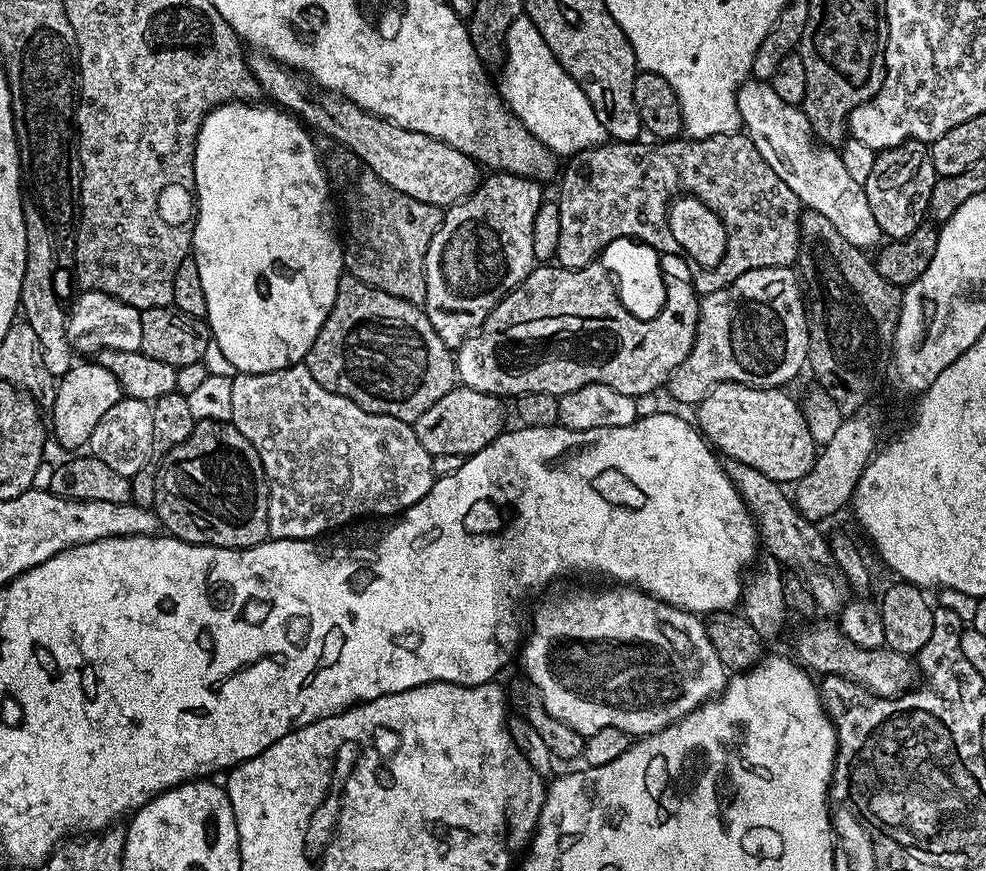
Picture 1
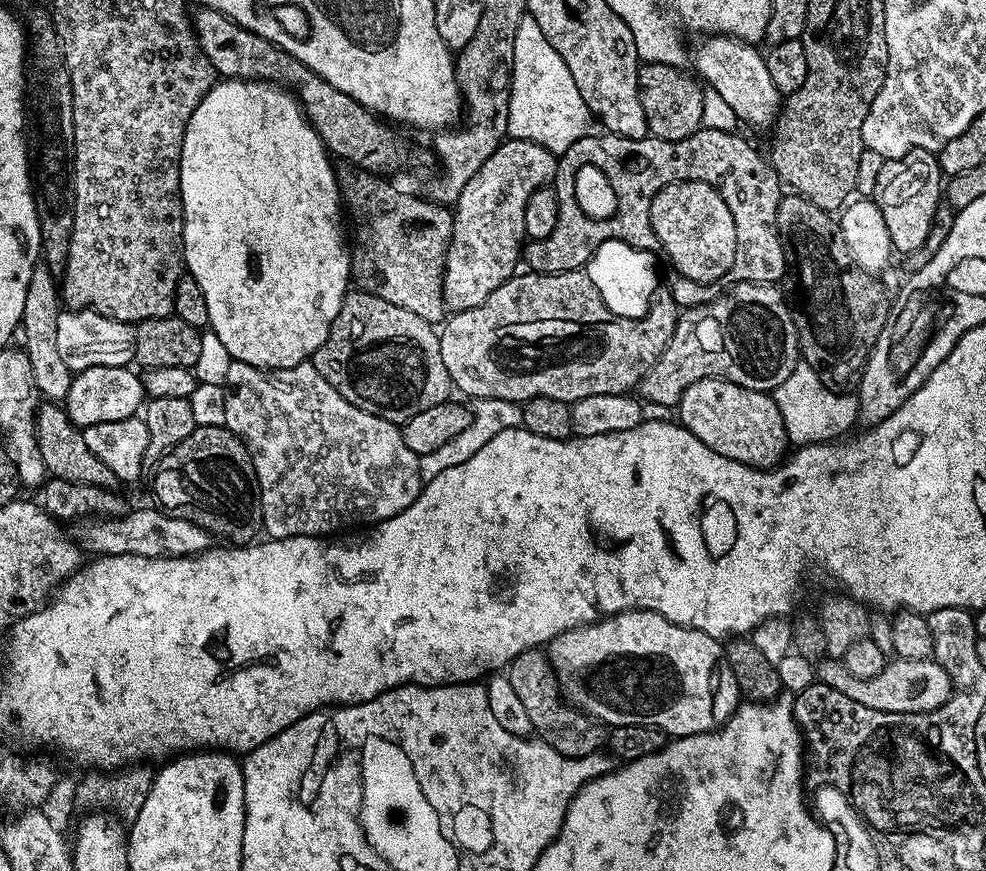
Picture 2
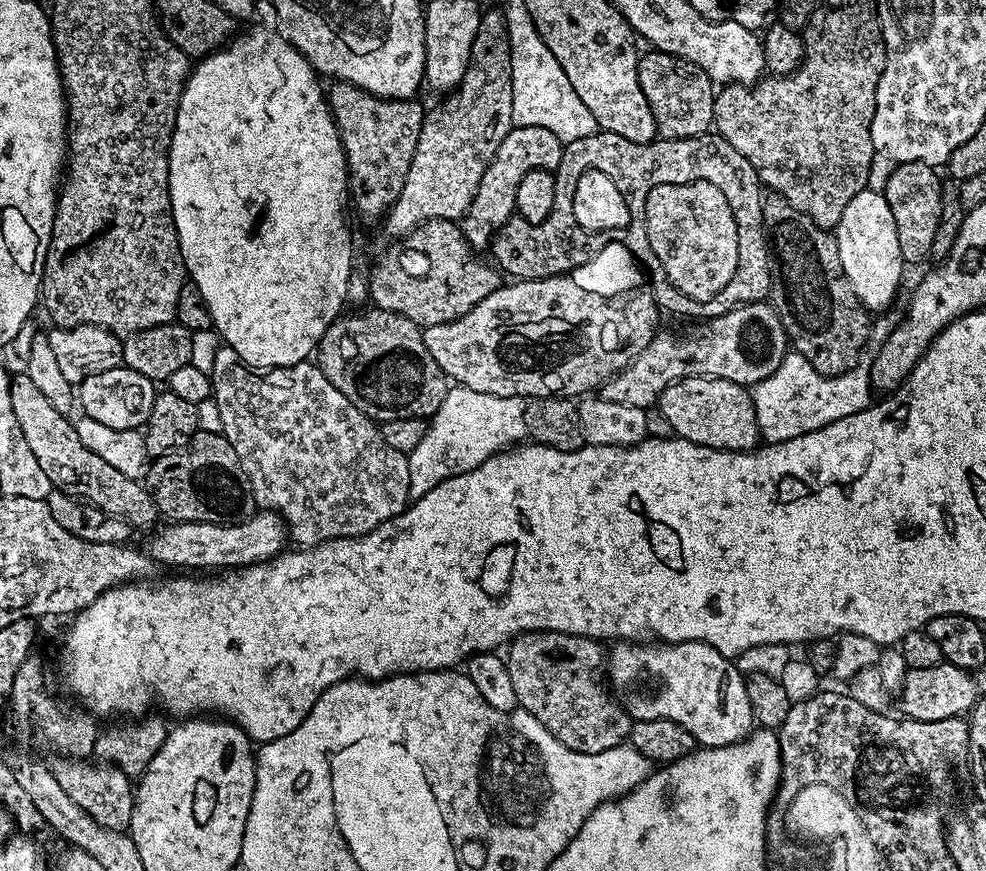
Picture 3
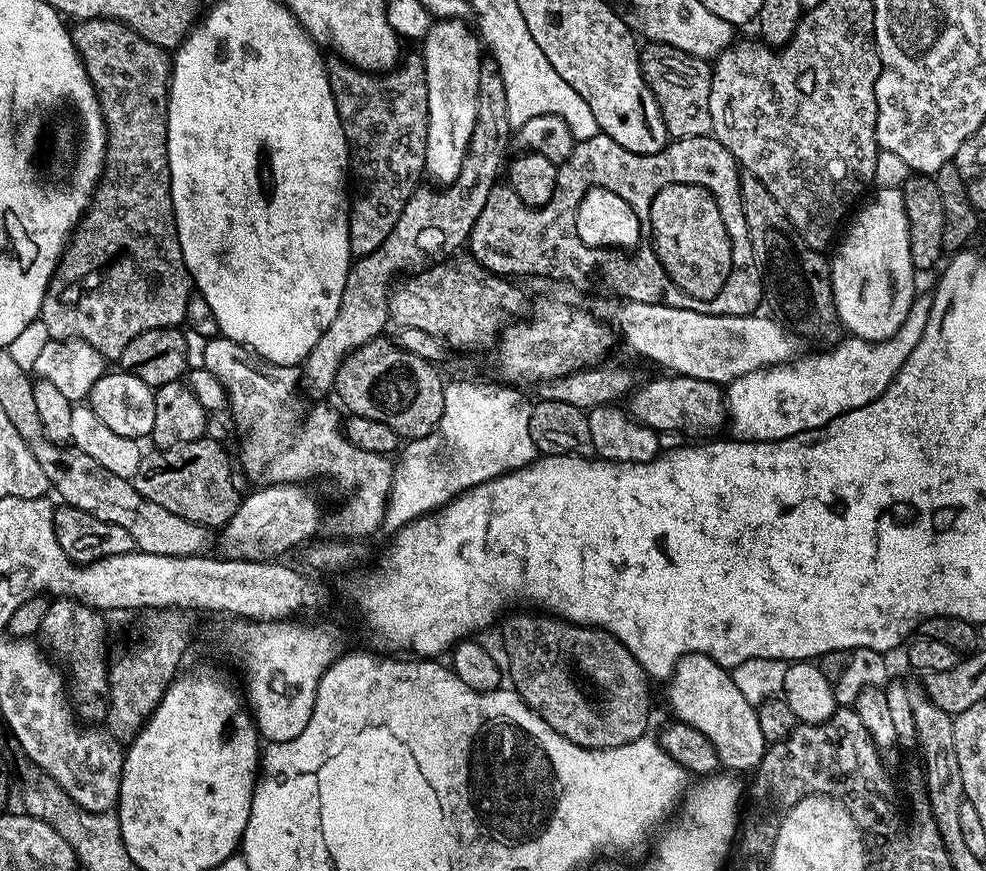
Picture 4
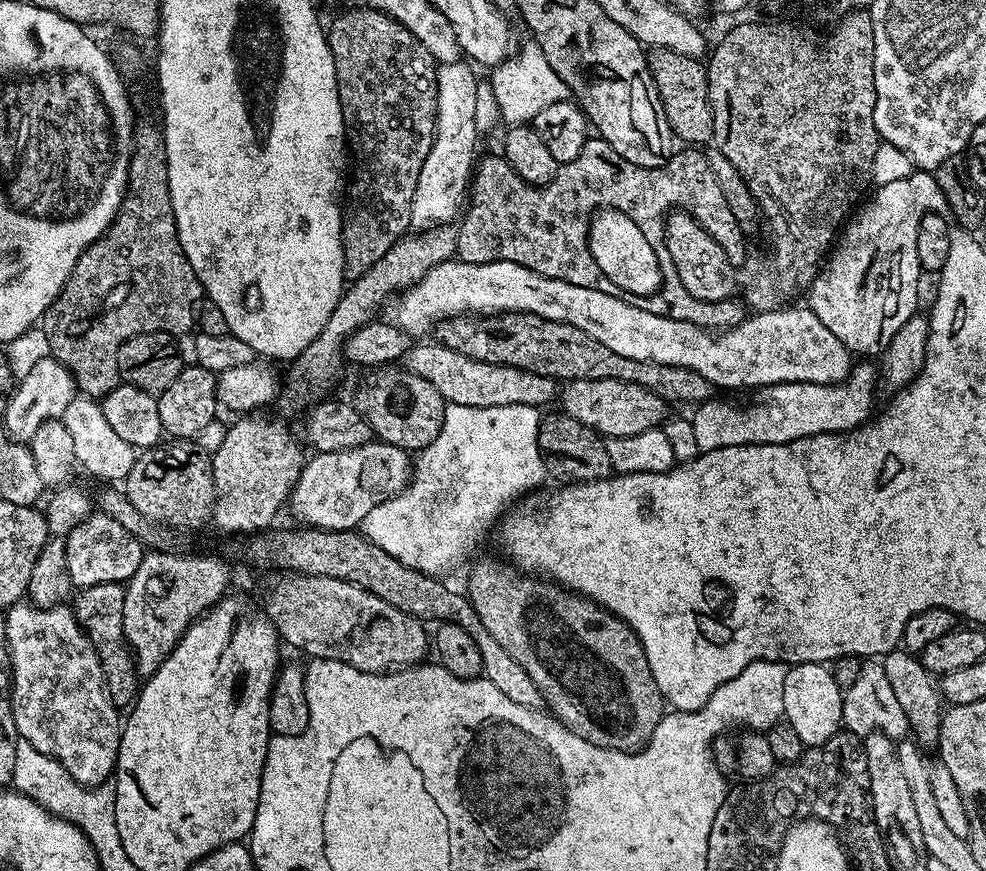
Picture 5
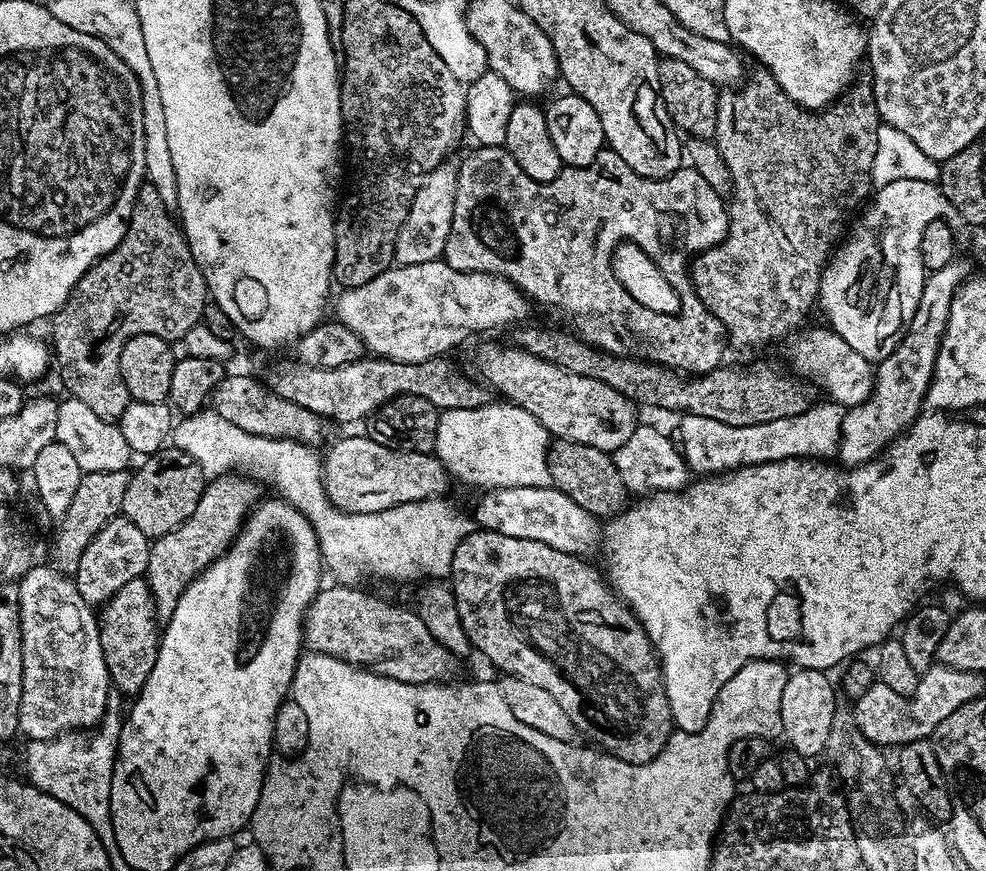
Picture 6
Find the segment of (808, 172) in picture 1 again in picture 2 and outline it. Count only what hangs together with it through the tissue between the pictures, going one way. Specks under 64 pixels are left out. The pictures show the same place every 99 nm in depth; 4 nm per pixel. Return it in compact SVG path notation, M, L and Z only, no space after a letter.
M708 34L696 44L696 49L691 49L690 60L696 63L694 72L701 81L708 80L707 87L718 93L722 98L722 102L726 102L730 106L730 110L736 112L737 121L748 124L768 124L771 125L776 117L780 115L782 107L782 94L774 86L774 81L770 78L770 70L766 70L766 62L764 61L764 52L761 51L755 43L740 40L736 36L721 36L719 34Z

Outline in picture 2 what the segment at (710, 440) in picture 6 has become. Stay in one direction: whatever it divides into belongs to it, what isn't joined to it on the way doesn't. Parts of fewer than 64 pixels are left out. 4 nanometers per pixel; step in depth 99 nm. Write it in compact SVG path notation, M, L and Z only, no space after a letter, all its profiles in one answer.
M797 363L790 378L786 378L786 382L782 382L774 391L776 406L782 414L789 441L796 446L827 444L851 433L851 428L857 427L860 418L860 402L855 395L847 396L844 392L847 391L824 384L808 364Z

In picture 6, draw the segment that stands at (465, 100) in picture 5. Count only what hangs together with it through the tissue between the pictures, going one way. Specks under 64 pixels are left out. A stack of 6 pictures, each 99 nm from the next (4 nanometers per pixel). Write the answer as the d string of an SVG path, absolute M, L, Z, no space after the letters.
M445 162L423 177L422 183L412 199L408 217L404 220L400 233L396 235L394 260L397 265L421 264L443 257L446 238L450 234L450 222L454 218L457 171L455 163Z

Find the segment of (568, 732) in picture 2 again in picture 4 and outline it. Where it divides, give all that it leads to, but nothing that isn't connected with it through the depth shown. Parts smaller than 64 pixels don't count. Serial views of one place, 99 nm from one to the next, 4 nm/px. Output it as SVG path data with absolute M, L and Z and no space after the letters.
M520 610L517 616L512 616L508 621L505 619L504 624L504 648L508 651L508 664L506 660L506 668L512 671L511 687L529 704L539 716L545 720L554 730L558 730L558 734L562 734L562 738L566 738L570 742L574 742L583 748L617 748L618 746L626 746L626 742L634 742L639 736L645 735L648 729L648 707L651 706L652 700L648 697L649 677L644 675L642 666L634 658L634 654L630 654L630 650L626 650L626 646L622 646L622 642L618 642L618 638L614 638L610 633L602 631L600 628L585 628L583 624L571 624L568 620L561 620L551 614L536 614L540 616L531 616L531 611Z

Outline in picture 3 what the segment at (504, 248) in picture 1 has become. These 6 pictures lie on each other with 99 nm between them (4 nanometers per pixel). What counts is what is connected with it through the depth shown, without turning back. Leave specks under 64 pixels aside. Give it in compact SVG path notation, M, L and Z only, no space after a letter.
M514 126L508 131L506 138L502 138L502 146L498 146L494 158L486 166L486 174L482 174L482 182L478 182L478 194L474 194L474 202L470 202L470 210L462 221L464 237L473 249L487 249L496 232L515 213L518 185L530 170L555 173L564 146L563 140L542 126Z

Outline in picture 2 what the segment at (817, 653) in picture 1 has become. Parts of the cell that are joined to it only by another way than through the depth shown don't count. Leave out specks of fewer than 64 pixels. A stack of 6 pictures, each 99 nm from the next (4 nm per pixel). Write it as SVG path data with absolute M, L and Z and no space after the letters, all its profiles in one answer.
M825 658L815 665L815 679L821 684L830 686L846 698L854 698L862 706L870 706L870 710L886 712L933 712L938 710L952 696L952 679L935 659L902 660L892 658L885 663L883 670L874 674L874 678L858 678L852 674L844 663L836 658Z

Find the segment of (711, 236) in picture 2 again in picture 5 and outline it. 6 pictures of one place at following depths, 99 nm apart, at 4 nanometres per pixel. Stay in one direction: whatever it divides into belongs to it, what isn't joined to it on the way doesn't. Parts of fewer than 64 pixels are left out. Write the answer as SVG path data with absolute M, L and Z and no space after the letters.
M668 212L664 221L664 246L669 248L674 270L677 271L682 286L686 286L686 290L694 297L703 301L718 301L733 295L732 288L724 281L724 272L720 269L728 264L727 254L691 212Z

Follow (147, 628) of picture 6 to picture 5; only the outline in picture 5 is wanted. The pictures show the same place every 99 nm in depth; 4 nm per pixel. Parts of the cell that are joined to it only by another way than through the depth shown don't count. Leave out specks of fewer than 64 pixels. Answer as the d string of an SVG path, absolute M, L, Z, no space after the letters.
M99 584L81 588L75 593L70 604L72 613L76 615L76 621L84 627L84 633L88 635L96 648L96 653L100 656L104 682L108 685L108 696L117 706L131 705L142 687L141 677L136 670L136 660L124 637L122 626L124 590L124 584Z

